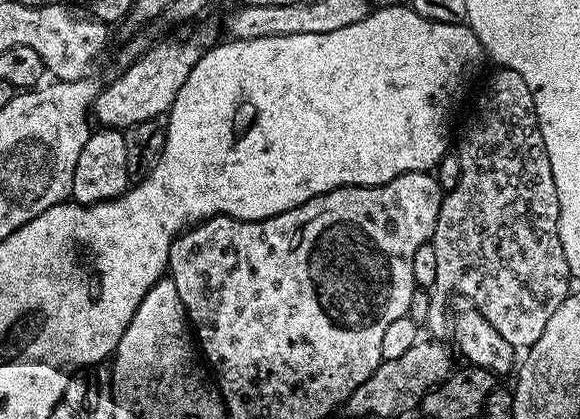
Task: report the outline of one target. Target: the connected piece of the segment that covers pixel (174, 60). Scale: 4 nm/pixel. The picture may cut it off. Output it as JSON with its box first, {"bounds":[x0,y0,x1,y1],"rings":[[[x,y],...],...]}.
{"bounds":[94,25,217,131],"rings":[[[204,25],[185,41],[164,41],[153,49],[152,46],[145,48],[121,77],[114,78],[109,86],[101,88],[94,106],[95,120],[97,117],[101,126],[123,131],[131,125],[163,118],[171,109],[174,99],[178,99],[182,83],[190,79],[190,71],[198,59],[202,59],[204,52],[217,44],[217,41],[215,31]]]}

